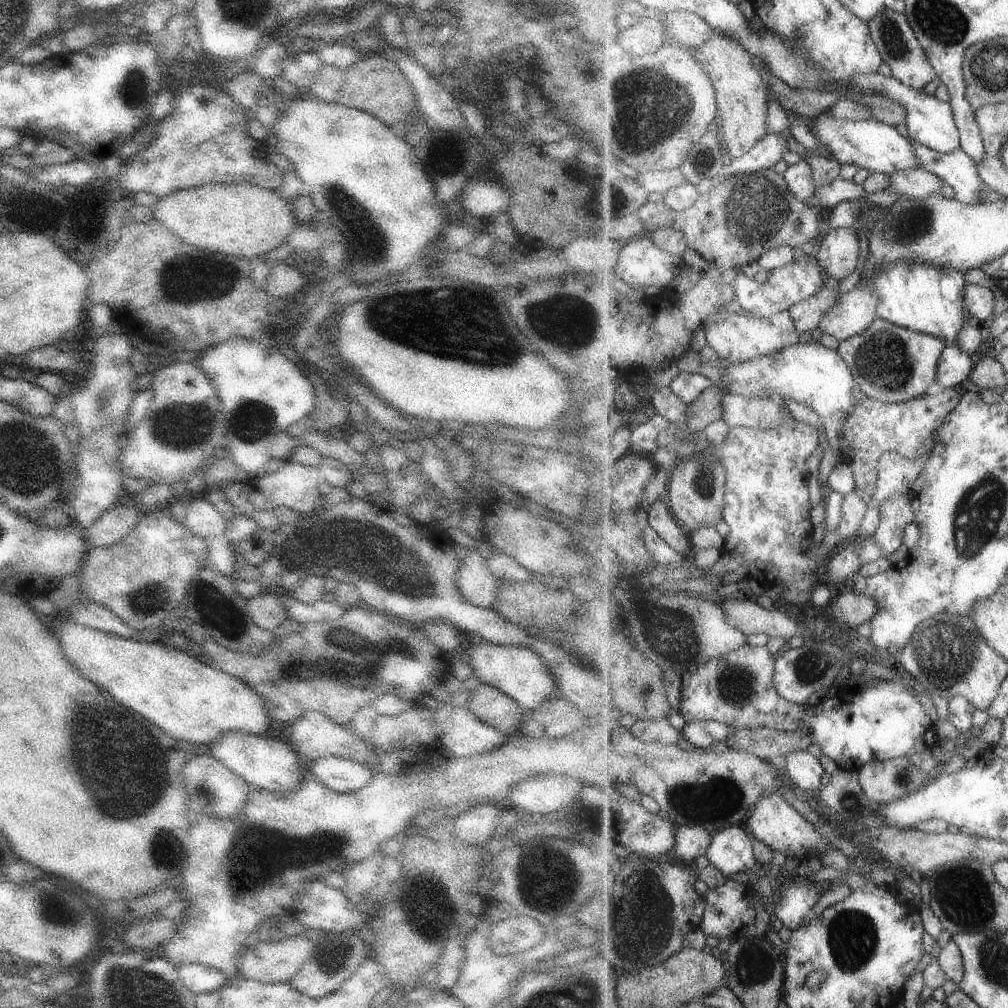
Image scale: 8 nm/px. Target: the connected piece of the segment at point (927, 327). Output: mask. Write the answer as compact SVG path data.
M900 262L888 266L884 274L876 276L876 290L880 290L883 305L880 319L898 326L943 338L948 346L958 343L960 332L966 328L966 274L956 268L938 268L926 262Z

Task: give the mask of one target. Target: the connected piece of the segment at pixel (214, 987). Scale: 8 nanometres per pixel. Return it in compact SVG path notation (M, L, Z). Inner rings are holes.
M200 963L177 965L180 982L196 995L219 991L229 983L229 979L212 966Z

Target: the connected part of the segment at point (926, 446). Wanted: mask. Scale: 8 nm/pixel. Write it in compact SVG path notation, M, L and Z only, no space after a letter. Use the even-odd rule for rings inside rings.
M954 387L935 389L906 402L886 402L871 398L859 404L844 428L844 438L850 442L851 465L856 474L857 488L876 495L880 484L880 461L884 454L897 452L910 460L918 460L935 448L938 430L962 402L965 393Z

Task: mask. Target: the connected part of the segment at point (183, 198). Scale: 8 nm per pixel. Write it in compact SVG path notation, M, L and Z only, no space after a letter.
M249 182L206 184L180 190L160 198L152 209L154 218L182 242L251 262L269 254L284 242L289 243L297 222L293 206L284 202L277 190Z

